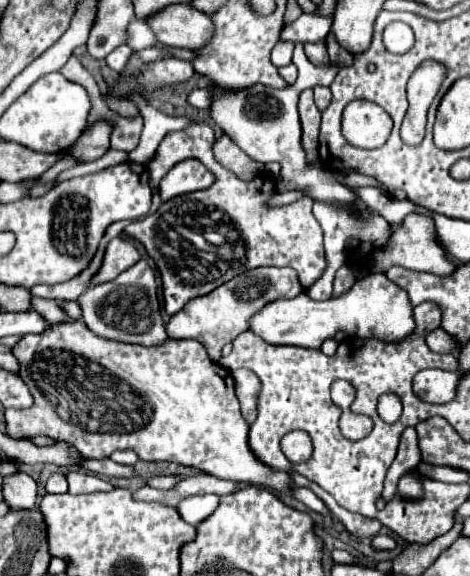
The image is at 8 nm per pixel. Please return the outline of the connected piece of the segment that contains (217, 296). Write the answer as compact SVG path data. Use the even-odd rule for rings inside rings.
M258 267L252 271L246 271L242 275L236 275L232 281L220 285L208 295L202 295L194 301L188 301L182 311L170 317L166 323L168 337L192 337L200 341L210 359L218 361L222 357L222 347L230 341L234 341L236 333L242 333L248 329L248 319L258 313L266 303L276 299L293 298L302 293L303 287L298 283L298 277L294 275L294 269L278 269L278 267ZM278 281L282 281L282 289L278 289Z

